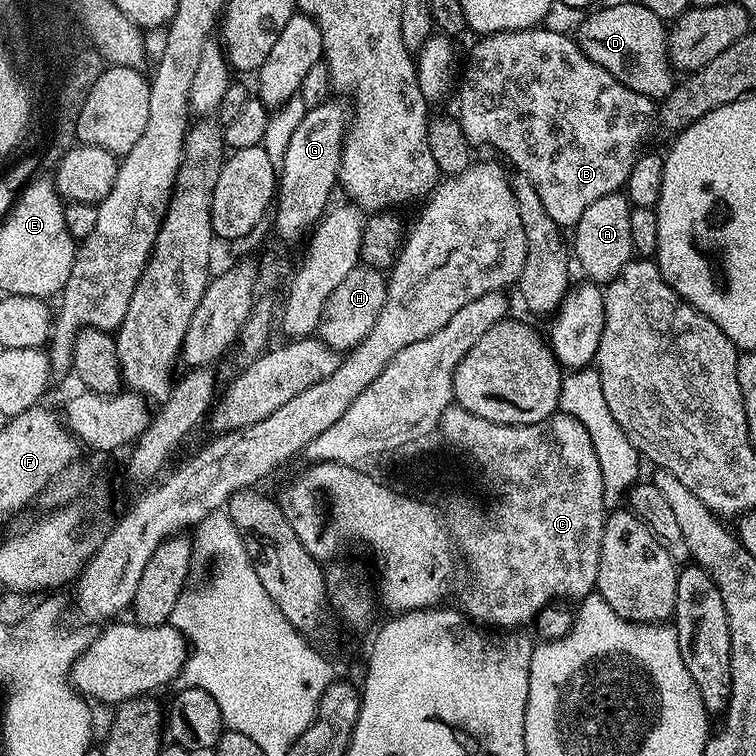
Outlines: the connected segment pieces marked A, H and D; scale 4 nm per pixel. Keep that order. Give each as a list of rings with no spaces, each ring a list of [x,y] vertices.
[[[612,192],[609,196],[598,198],[594,206],[586,209],[586,214],[578,218],[571,237],[570,248],[574,253],[574,260],[580,263],[580,268],[599,286],[608,285],[619,272],[623,270],[628,261],[633,259],[632,243],[630,242],[630,214],[632,205],[627,196],[620,192]]]
[[[357,264],[342,283],[330,294],[330,302],[326,302],[326,310],[322,310],[322,318],[318,329],[318,338],[326,346],[333,348],[337,354],[347,354],[374,330],[374,322],[378,322],[378,314],[382,314],[382,306],[386,302],[388,282],[385,273],[379,268],[371,268],[365,264]]]
[[[631,2],[609,8],[600,6],[585,16],[588,17],[581,22],[580,29],[574,32],[574,39],[590,62],[598,62],[598,66],[614,74],[622,86],[630,86],[630,90],[649,96],[653,102],[670,95],[678,80],[672,77],[674,69],[668,58],[669,29],[665,21],[654,14],[654,10],[646,10],[646,6]]]

